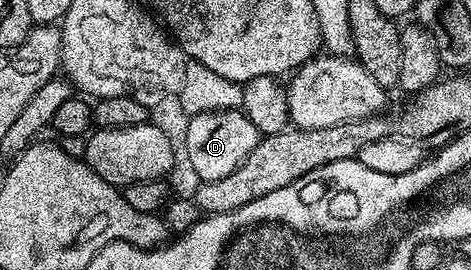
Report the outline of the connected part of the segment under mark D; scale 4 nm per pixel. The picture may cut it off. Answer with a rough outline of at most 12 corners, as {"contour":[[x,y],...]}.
{"contour":[[240,109],[187,123],[199,182],[229,176],[261,137]]}

